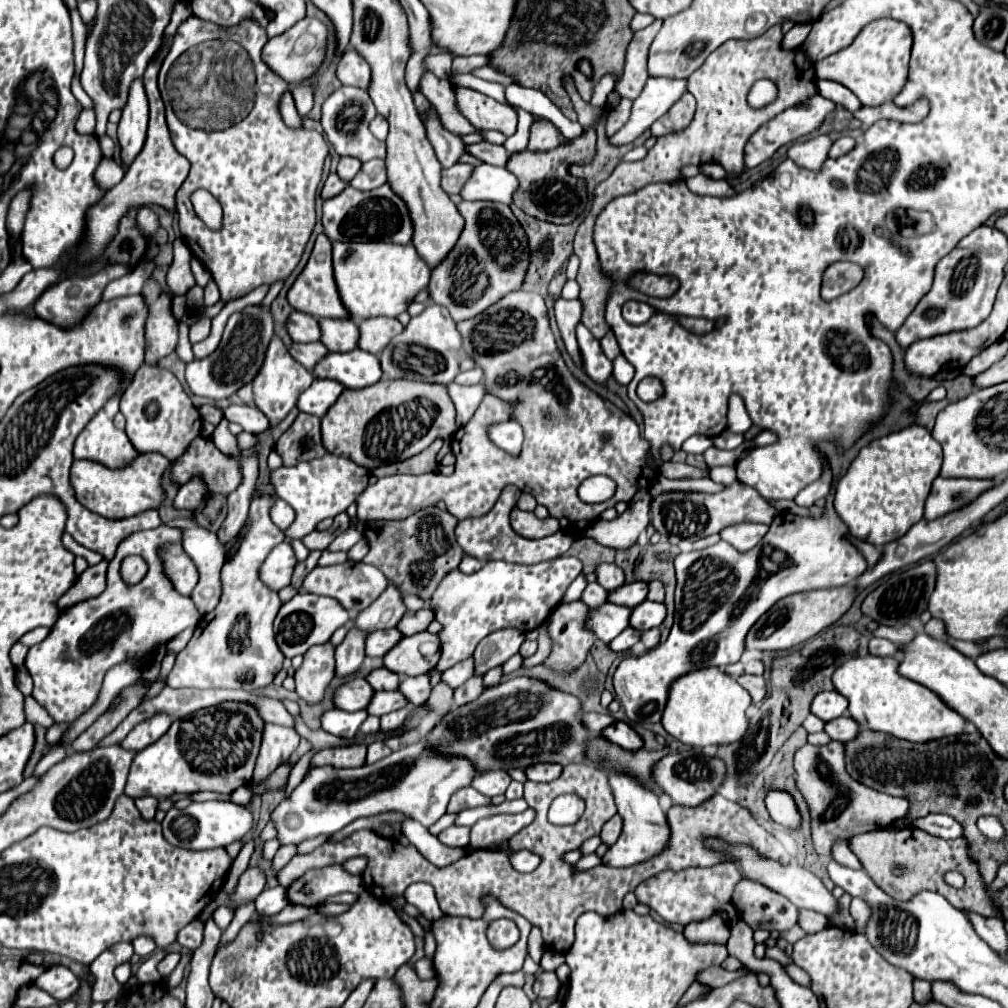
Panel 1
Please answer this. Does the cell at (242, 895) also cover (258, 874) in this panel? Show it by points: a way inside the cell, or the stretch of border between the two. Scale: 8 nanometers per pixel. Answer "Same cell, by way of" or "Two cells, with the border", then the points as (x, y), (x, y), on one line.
Same cell, by way of (245, 894)

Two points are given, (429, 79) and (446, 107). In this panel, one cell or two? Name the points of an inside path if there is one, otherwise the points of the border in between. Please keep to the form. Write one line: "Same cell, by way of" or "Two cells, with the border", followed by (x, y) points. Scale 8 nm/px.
Same cell, by way of (439, 100)

